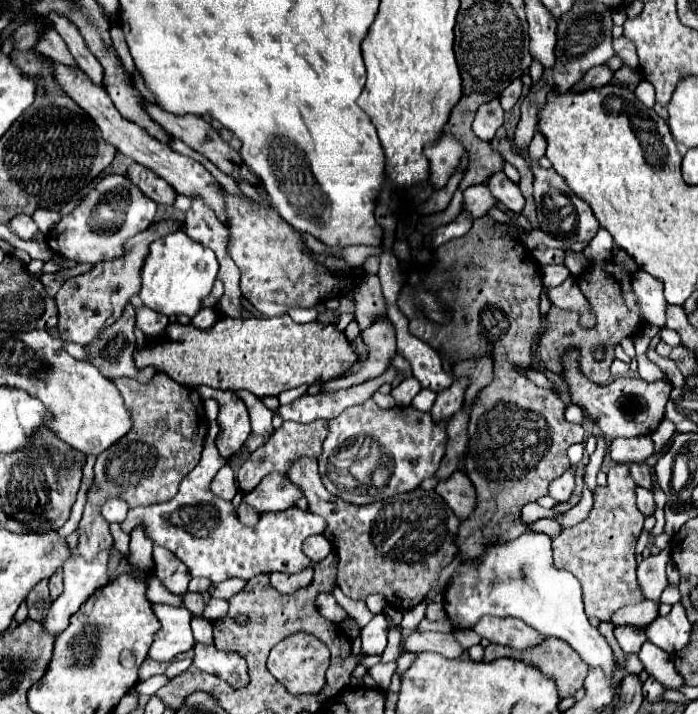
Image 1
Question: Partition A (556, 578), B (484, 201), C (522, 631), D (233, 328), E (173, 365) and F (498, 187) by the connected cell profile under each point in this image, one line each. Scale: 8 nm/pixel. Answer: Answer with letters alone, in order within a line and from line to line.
A
B
C
D E
F

